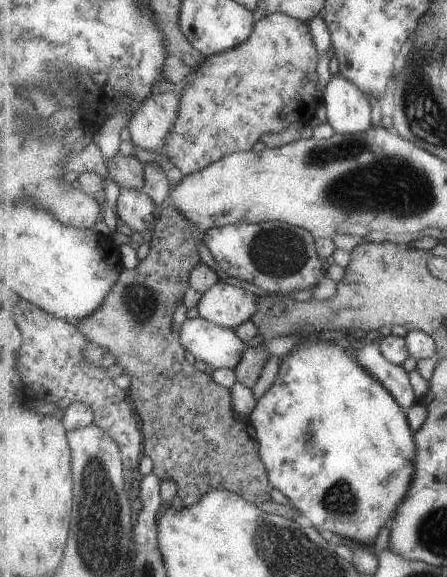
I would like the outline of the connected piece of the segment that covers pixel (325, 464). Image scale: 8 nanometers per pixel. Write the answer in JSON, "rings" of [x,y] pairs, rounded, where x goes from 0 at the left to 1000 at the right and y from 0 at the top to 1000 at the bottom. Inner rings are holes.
{"rings":[[[711,577],[678,582],[658,608],[633,620],[626,646],[611,672],[577,697],[577,704],[562,721],[562,733],[575,749],[575,757],[586,769],[586,792],[595,799],[604,818],[604,834],[613,846],[624,847],[642,863],[651,875],[664,879],[678,893],[700,905],[716,920],[738,919],[758,925],[787,945],[814,943],[834,948],[852,917],[875,912],[875,905],[886,896],[893,879],[926,837],[931,820],[931,801],[935,795],[935,776],[928,768],[928,750],[915,737],[911,712],[893,700],[884,685],[846,657],[837,646],[819,640],[805,627],[805,619],[794,607],[787,607],[758,593],[736,593],[718,588]]]}

